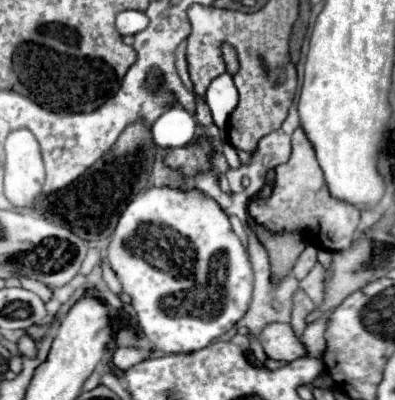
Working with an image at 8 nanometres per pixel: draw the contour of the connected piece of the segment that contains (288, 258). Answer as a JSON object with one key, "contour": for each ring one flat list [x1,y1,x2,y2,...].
{"contour":[[256,224,252,226,252,232,258,236,262,246,268,250,272,282,278,284,280,280,284,280,290,274,294,262,306,248,306,242,304,242,302,234,282,234,282,236,270,234,266,228,256,226]]}

